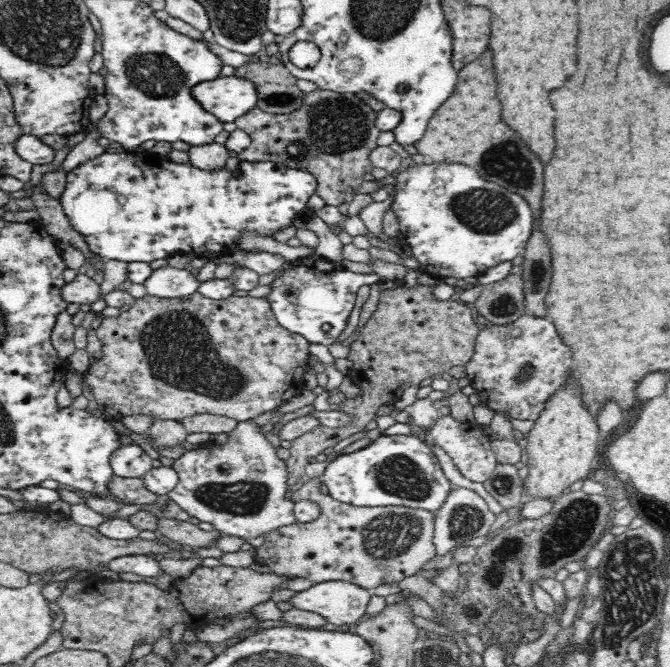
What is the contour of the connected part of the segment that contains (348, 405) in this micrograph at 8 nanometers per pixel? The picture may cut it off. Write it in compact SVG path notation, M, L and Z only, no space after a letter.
M397 282L396 288L379 291L376 311L364 325L361 335L350 345L351 349L347 355L348 360L352 360L354 364L348 377L354 381L361 392L355 399L344 399L339 404L339 410L353 416L353 421L349 425L336 428L328 428L320 424L306 434L290 441L291 446L288 448L290 456L285 460L286 469L288 469L288 486L296 484L304 476L304 468L312 456L322 454L325 448L334 446L343 438L364 430L366 424L376 416L378 408L383 404L400 399L406 388L419 385L422 380L427 378L441 376L453 366L465 366L472 360L479 330L476 323L472 321L472 313L468 304L437 300L432 293L434 287L434 285L417 284L412 288L406 288L403 283Z

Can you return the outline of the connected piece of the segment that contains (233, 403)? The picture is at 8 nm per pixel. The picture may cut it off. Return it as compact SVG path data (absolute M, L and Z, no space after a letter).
M198 292L183 298L158 298L157 296L145 295L135 299L131 304L131 308L121 312L118 316L104 316L95 331L103 344L101 348L102 358L90 365L83 374L83 381L90 386L90 390L92 390L92 394L100 408L117 417L143 414L144 416L152 416L155 419L181 421L189 416L205 414L225 416L238 422L252 421L259 414L278 409L290 398L298 396L304 388L304 379L302 378L308 367L309 342L303 336L287 331L277 321L269 301L264 297L255 298L249 295L238 297L232 295L224 300L212 300Z

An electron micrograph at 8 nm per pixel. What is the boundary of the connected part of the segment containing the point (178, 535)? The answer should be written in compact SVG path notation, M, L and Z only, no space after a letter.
M168 517L159 518L156 528L164 536L168 536L168 538L174 540L174 542L188 544L188 546L194 549L212 547L214 546L214 540L223 535L217 530L204 531L188 521Z

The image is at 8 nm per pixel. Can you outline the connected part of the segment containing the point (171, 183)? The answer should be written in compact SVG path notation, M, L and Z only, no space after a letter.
M144 151L105 152L67 172L66 186L59 201L69 224L84 237L90 251L104 260L149 263L176 252L212 260L234 250L234 244L244 232L273 236L279 230L296 226L294 219L306 214L308 199L317 187L313 174L282 164L242 161L239 167L240 174L233 174L226 168L208 171L189 164L172 163L166 157L155 157Z

